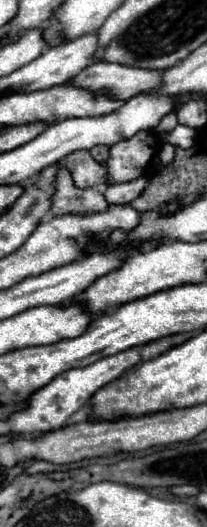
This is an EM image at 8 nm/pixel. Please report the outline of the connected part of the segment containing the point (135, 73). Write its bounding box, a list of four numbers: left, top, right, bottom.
[70,63,162,99]

